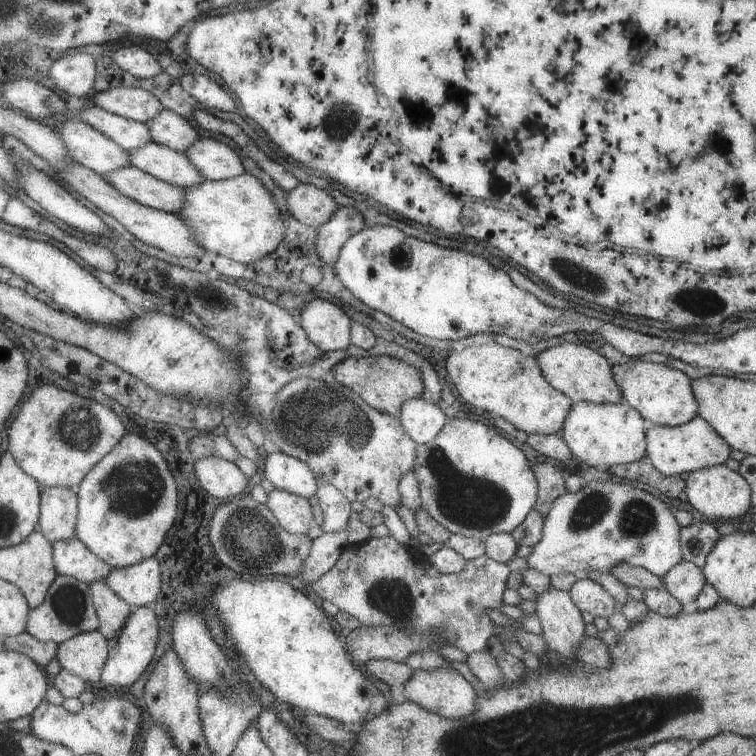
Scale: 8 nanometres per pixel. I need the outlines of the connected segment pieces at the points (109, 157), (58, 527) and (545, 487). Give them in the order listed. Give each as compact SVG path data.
M56 120L54 129L65 140L71 156L83 166L92 168L95 172L109 174L119 168L129 168L131 156L119 142L103 134L101 130L79 120Z
M43 487L39 531L55 544L76 538L78 494L64 487Z
M535 463L530 470L536 481L536 502L533 509L544 518L549 513L553 500L567 492L562 470L547 463Z

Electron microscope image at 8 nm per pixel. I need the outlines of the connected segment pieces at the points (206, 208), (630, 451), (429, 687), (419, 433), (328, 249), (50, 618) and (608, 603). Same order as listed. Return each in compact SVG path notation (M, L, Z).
M245 173L222 181L207 179L201 186L186 190L187 204L179 215L187 220L187 226L197 234L197 242L205 246L207 251L251 264L273 254L287 236L287 220L283 220L273 194L257 176Z
M578 401L570 407L559 434L574 459L597 470L612 465L625 465L646 455L645 432L653 426L623 401L618 404Z
M446 663L433 671L416 670L416 674L404 687L404 695L410 702L447 719L465 719L476 710L476 694L462 674Z
M421 398L405 402L399 419L405 431L420 445L434 442L450 422L437 403Z
M341 207L335 216L318 228L317 252L327 264L337 264L341 250L352 236L367 228L363 216L355 208Z
M61 575L49 588L48 597L42 606L30 610L28 632L39 641L55 642L57 645L68 642L85 632L100 629L100 616L89 585L77 578Z
M580 576L569 588L569 597L573 605L582 613L587 612L593 617L608 619L617 610L615 602L606 591L593 580Z

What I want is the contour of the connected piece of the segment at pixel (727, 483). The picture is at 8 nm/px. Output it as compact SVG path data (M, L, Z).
M724 464L689 472L683 477L683 480L687 503L710 520L737 519L749 510L749 506L752 506L749 484L738 472L732 472Z

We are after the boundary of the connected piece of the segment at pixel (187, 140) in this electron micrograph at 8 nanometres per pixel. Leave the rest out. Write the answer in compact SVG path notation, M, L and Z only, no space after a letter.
M171 109L159 112L159 116L155 116L148 125L153 141L181 152L187 152L197 140L201 140L201 136L185 120L185 116Z

